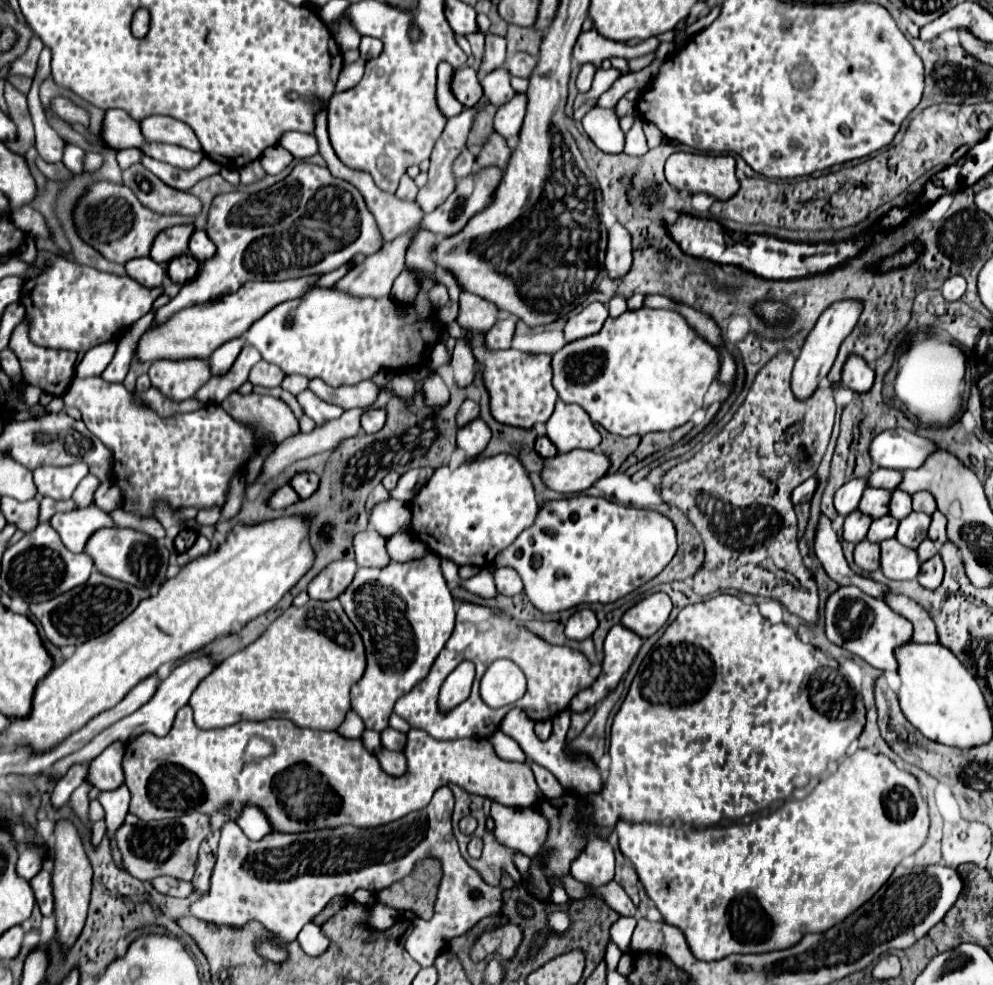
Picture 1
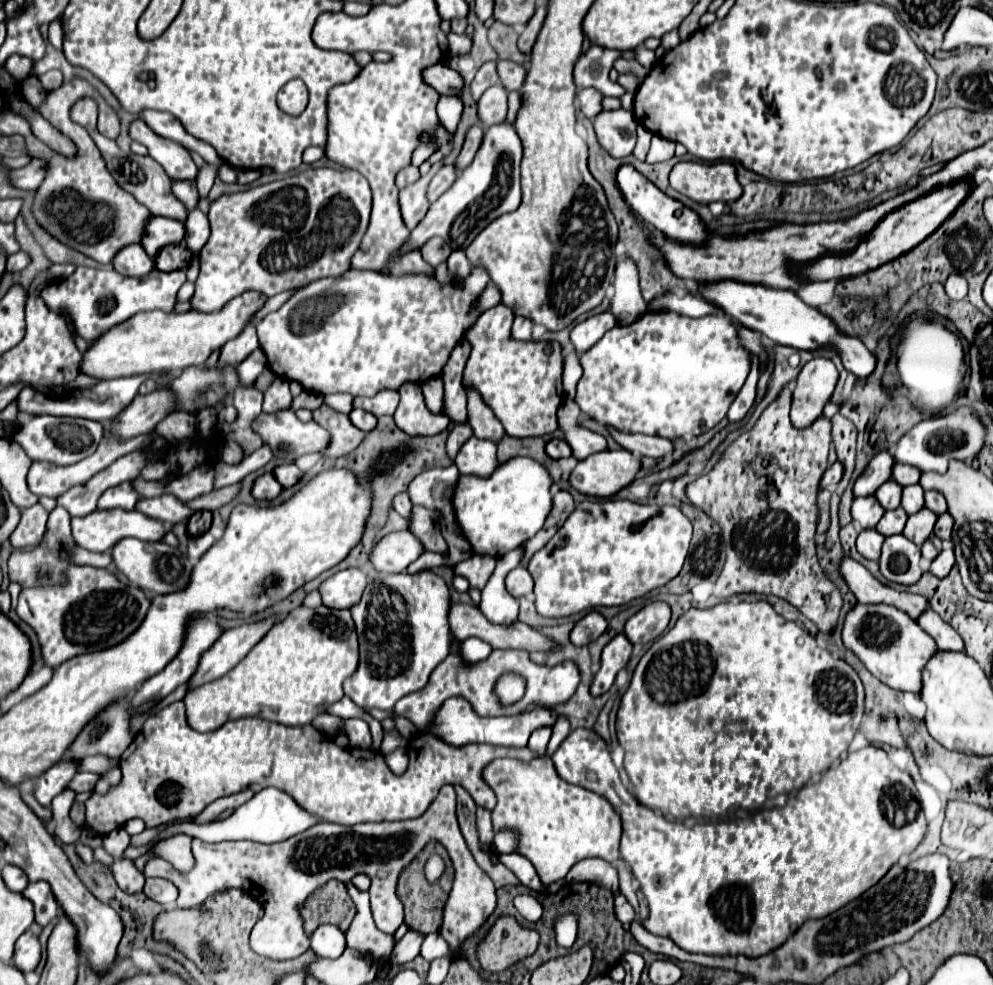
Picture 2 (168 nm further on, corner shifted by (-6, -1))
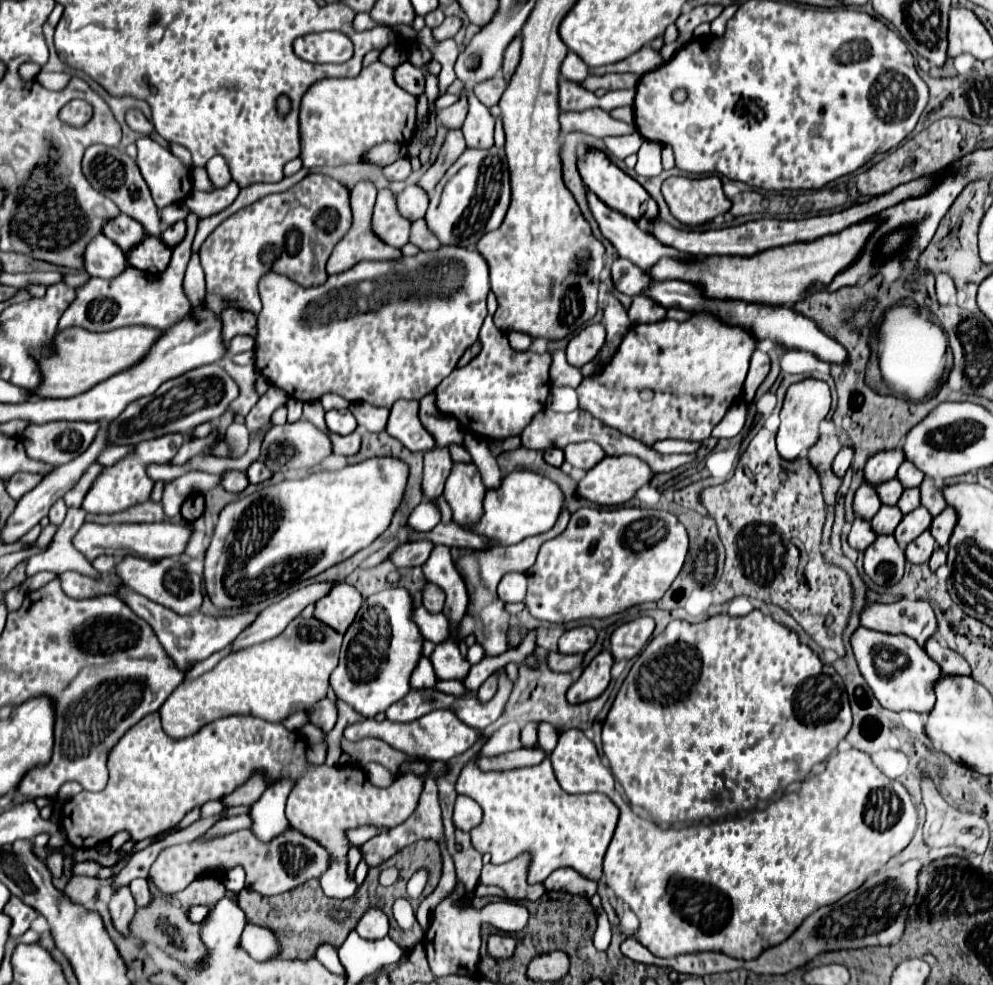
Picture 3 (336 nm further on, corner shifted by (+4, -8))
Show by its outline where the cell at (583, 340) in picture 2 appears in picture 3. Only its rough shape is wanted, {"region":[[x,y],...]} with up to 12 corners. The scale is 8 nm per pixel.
{"region":[[602,323],[582,329],[566,347],[568,363],[584,367],[602,349]]}

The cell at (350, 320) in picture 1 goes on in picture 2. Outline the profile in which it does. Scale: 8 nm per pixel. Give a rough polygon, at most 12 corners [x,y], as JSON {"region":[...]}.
{"region":[[484,268],[348,270],[256,322],[274,374],[374,396],[442,372]]}

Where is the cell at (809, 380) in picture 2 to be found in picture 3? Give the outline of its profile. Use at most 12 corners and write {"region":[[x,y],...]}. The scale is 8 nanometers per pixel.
{"region":[[824,381],[790,385],[776,449],[798,459],[830,411]]}

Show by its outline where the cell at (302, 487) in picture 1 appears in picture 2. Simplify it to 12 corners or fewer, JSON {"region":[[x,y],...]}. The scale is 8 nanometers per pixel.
{"region":[[296,464],[276,466],[274,476],[284,488],[302,478]]}

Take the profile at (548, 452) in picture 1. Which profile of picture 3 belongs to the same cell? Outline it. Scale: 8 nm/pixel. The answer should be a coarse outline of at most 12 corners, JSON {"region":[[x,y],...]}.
{"region":[[562,449],[544,451],[546,463],[560,467],[564,463]]}

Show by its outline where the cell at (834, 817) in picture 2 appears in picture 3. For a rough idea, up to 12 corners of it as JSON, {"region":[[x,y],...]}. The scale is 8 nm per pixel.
{"region":[[582,731],[552,767],[608,795],[606,885],[656,957],[756,959],[912,841],[858,749],[746,817],[638,817]]}

